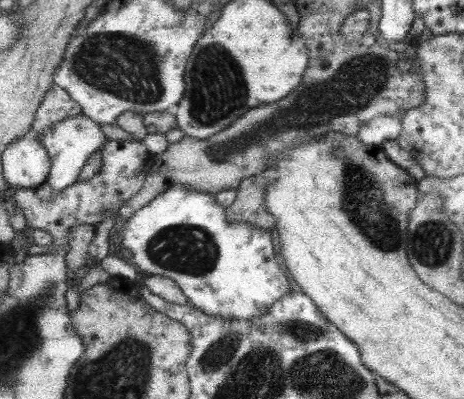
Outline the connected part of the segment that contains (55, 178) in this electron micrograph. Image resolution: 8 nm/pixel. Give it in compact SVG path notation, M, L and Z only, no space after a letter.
M83 114L59 121L53 127L54 129L48 129L46 133L38 137L40 142L44 143L46 150L48 150L53 165L48 183L54 192L59 192L79 180L86 162L100 147L105 147L108 139L99 129L97 121Z

